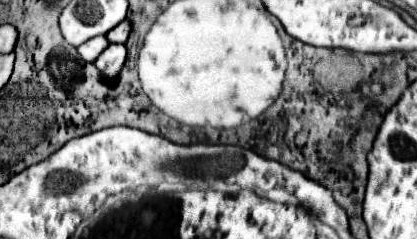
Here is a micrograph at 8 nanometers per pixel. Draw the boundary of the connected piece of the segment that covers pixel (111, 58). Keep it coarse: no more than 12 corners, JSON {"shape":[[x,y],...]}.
{"shape":[[112,43],[96,59],[104,77],[112,79],[126,61],[126,47]]}

